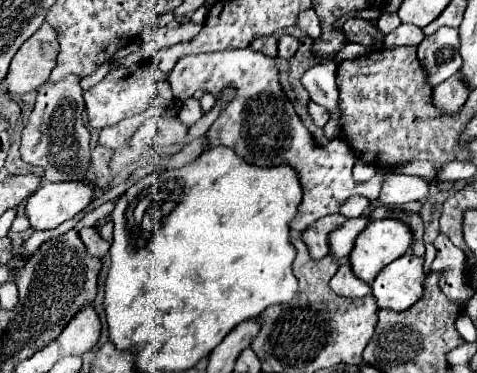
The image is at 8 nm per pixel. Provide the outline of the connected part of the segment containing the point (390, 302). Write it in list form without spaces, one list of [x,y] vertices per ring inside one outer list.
[[[403,255],[385,265],[371,283],[377,305],[383,309],[405,311],[413,307],[425,291],[423,259],[417,255]]]

